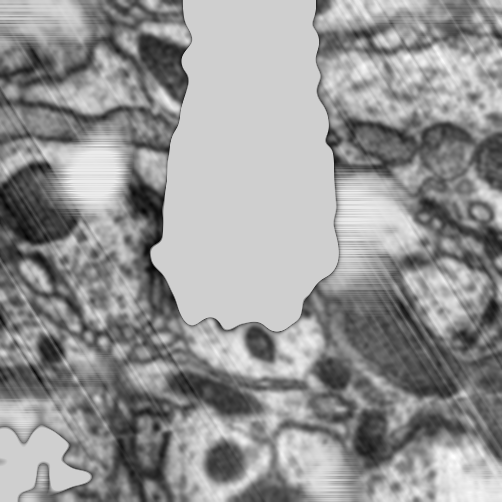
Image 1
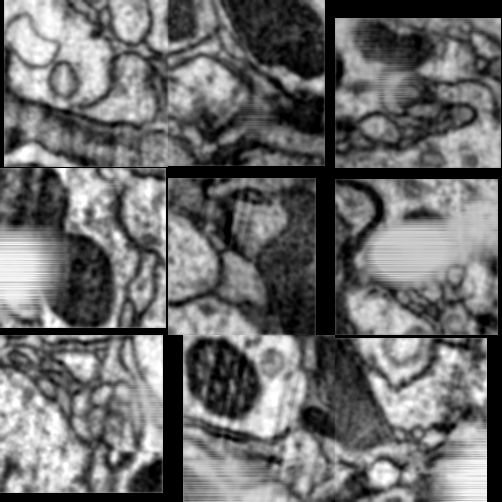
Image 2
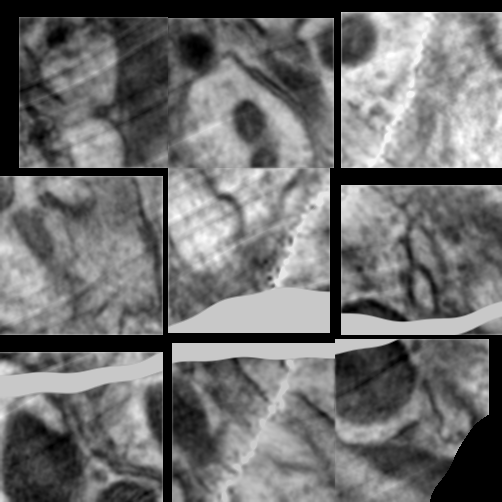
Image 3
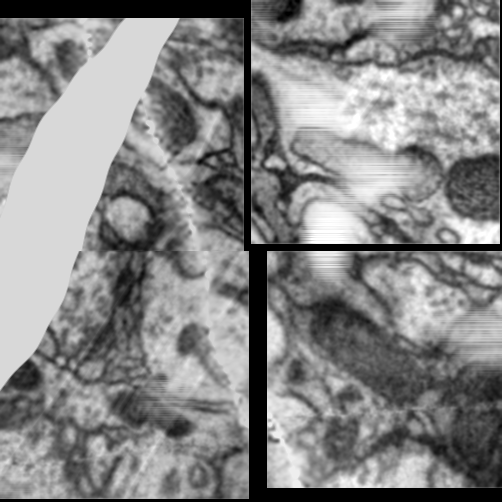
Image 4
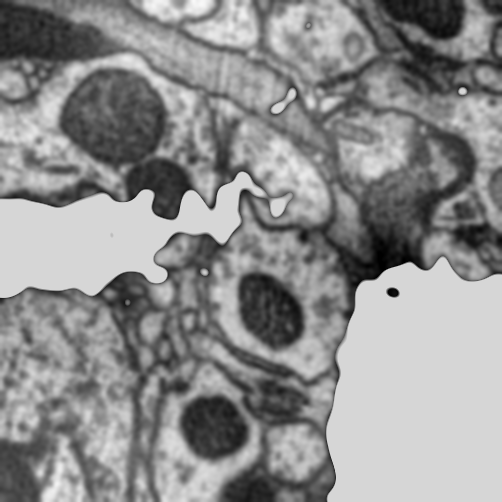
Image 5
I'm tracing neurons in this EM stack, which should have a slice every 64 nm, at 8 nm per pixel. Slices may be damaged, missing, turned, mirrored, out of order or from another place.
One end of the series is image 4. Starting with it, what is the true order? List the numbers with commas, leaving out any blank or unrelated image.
4, 1, 3, 5, 2

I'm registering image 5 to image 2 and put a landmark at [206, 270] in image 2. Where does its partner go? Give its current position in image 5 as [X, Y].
[310, 200]

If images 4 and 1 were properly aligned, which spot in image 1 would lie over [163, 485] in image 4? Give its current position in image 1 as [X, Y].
[217, 462]

